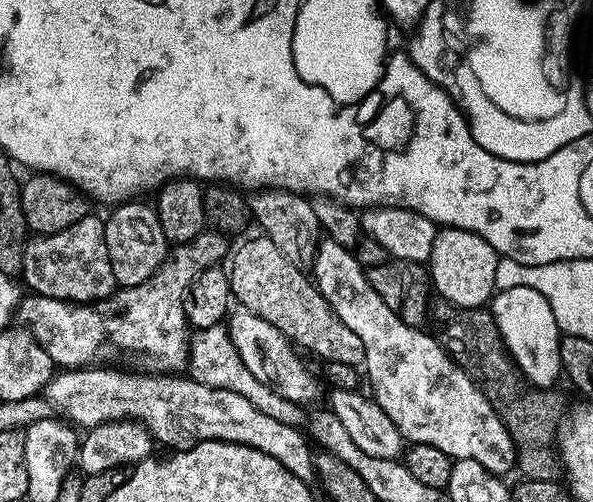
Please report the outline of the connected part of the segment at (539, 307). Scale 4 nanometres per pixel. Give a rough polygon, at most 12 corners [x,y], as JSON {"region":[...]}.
{"region":[[529,286],[494,293],[507,353],[536,388],[561,376],[561,330]]}

